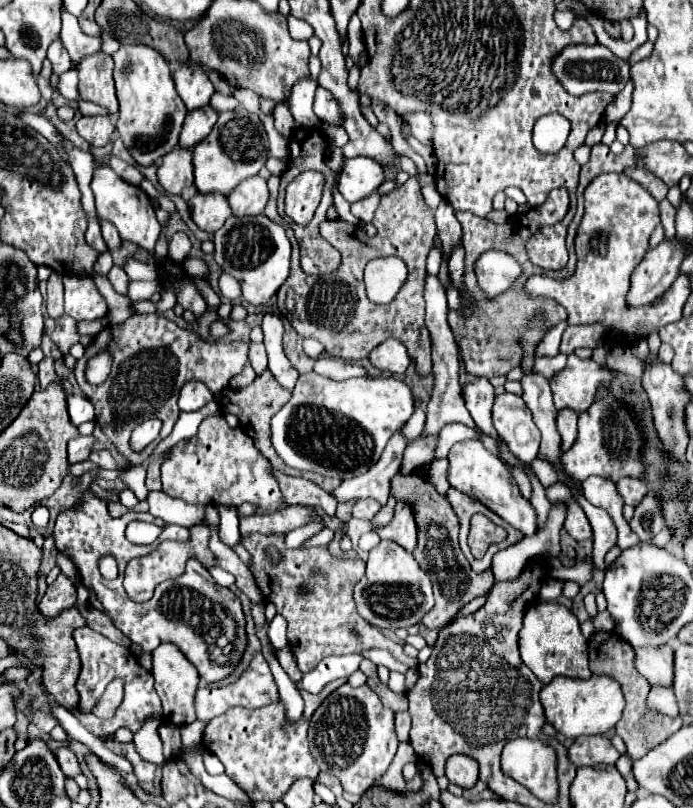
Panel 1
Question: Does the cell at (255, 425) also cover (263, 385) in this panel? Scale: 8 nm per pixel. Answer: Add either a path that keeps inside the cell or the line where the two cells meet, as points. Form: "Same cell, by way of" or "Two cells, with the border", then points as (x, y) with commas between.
Same cell, by way of (256, 405)

